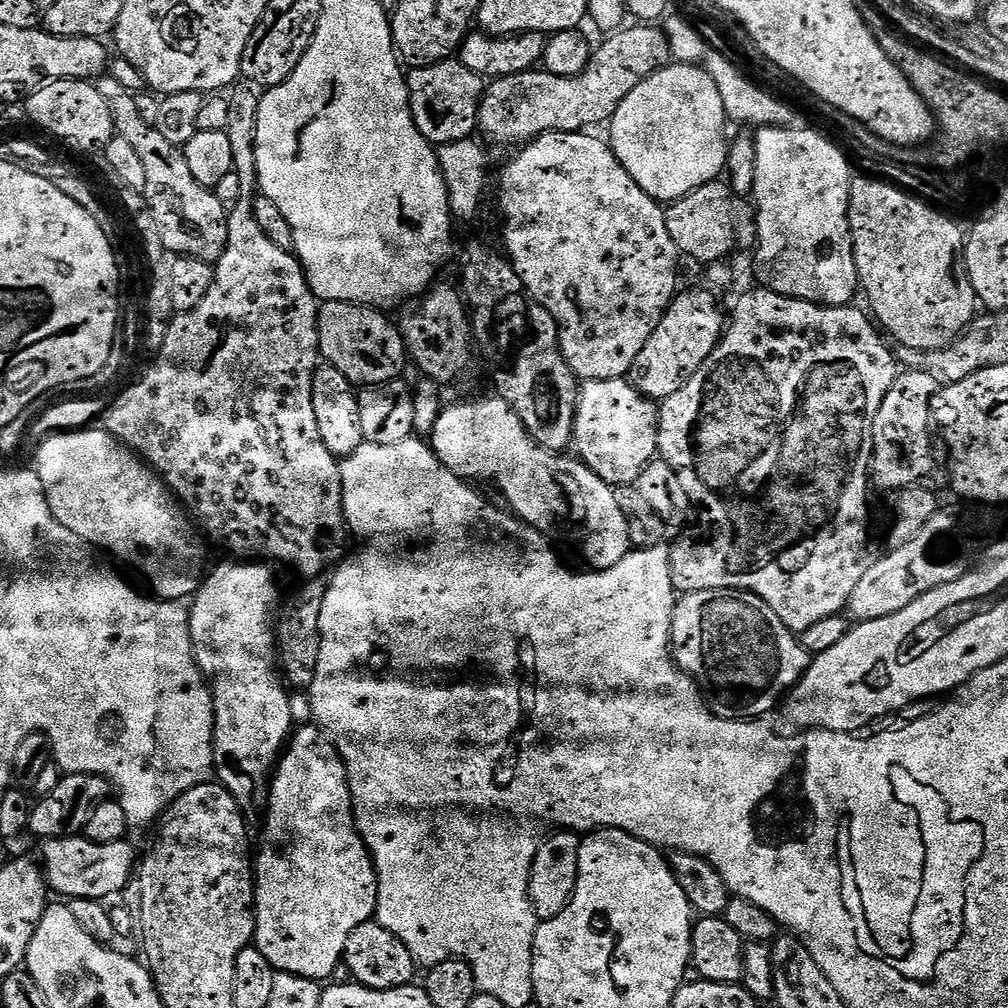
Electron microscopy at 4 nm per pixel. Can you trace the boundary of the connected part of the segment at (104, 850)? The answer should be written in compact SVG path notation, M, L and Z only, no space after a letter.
M63 836L61 840L45 840L44 879L48 881L48 887L60 898L73 900L74 898L90 898L103 901L104 896L112 896L120 892L128 884L128 879L133 879L138 868L136 860L136 848L131 844L131 839L125 838L118 842L90 842L83 836Z

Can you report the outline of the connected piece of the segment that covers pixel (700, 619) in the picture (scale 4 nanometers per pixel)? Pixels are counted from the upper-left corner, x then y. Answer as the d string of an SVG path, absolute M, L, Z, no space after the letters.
M715 588L714 590L698 590L681 595L676 601L676 609L672 615L672 643L670 645L672 658L676 662L676 667L687 672L693 678L700 678L705 672L708 675L708 684L712 687L712 696L710 692L710 707L712 715L720 716L723 720L747 720L749 718L764 718L769 714L768 711L775 706L776 703L783 701L788 693L795 688L796 683L804 677L805 670L808 669L810 663L810 653L807 652L800 644L800 638L797 633L792 632L786 626L786 622L782 622L782 618L778 618L778 614L774 614L774 610L770 610L770 606L761 596L753 592L743 592L737 588Z

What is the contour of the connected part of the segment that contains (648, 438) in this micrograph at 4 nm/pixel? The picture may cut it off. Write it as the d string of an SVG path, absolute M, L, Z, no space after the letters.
M627 379L586 380L576 393L570 448L575 459L610 486L628 486L657 455L658 408Z

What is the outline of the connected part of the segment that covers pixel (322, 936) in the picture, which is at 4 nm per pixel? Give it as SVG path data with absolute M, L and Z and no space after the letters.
M308 722L308 725L306 725L306 726L305 726L305 728L300 728L300 727L297 727L297 728L296 728L296 729L295 729L295 731L293 731L293 733L292 733L292 735L291 735L291 737L290 737L290 739L289 739L289 741L288 741L288 743L287 743L287 745L286 745L286 747L285 747L285 749L284 749L284 751L283 751L283 753L282 753L282 755L281 755L281 757L280 757L280 759L279 759L279 761L278 761L278 763L277 763L277 765L276 765L276 767L275 767L275 769L274 769L274 775L273 775L273 778L272 778L272 783L271 783L271 785L270 785L270 791L269 791L269 793L268 793L268 806L267 806L267 809L266 809L266 815L265 815L265 816L264 816L264 817L263 817L263 819L264 819L264 818L265 818L265 820L264 820L264 841L262 841L262 842L261 842L261 844L260 844L260 853L258 853L258 854L257 854L257 853L255 853L255 856L254 856L254 879L255 879L255 882L256 882L256 934L255 934L255 937L254 937L254 947L256 947L256 948L257 948L257 950L258 950L258 951L259 951L259 952L261 952L261 953L262 953L262 954L266 954L266 962L270 962L270 966L271 966L271 967L272 967L272 968L275 968L275 969L276 969L276 971L277 971L277 972L289 972L289 973L290 973L290 974L298 974L298 975L299 975L299 976L301 976L301 977L302 977L302 978L310 978L310 979L311 979L311 980L319 980L319 981L321 981L321 982L324 982L324 981L327 981L327 980L328 980L328 979L329 979L329 978L332 978L332 977L328 977L328 978L327 978L327 976L332 976L332 975L334 975L334 974L335 974L335 972L336 972L336 967L337 967L337 968L338 968L338 969L339 969L339 968L340 968L340 967L341 967L341 964L342 964L342 961L343 961L343 958L344 958L344 951L345 951L345 950L346 950L346 942L347 942L347 941L348 941L348 940L349 940L349 939L350 939L350 934L354 934L354 930L358 930L358 926L362 926L362 922L366 922L366 921L367 921L367 920L370 920L370 919L373 919L373 917L375 917L375 914L376 914L376 907L377 907L377 906L378 906L378 876L377 876L377 874L376 874L376 864L375 864L375 863L374 863L374 862L373 862L373 861L372 861L372 855L371 855L371 853L369 853L369 852L368 852L368 848L367 848L367 846L366 846L366 845L365 845L365 844L364 844L364 839L363 839L363 837L361 837L361 836L360 836L360 830L359 830L359 828L358 828L358 826L357 826L357 825L356 825L356 815L355 815L355 814L354 814L354 810L353 810L353 809L352 809L352 790L351 790L351 788L350 788L350 782L349 782L349 781L348 781L348 768L347 768L347 766L345 766L345 765L344 765L344 759L343 759L343 758L342 758L342 757L340 757L340 754L339 754L339 752L338 752L338 750L337 750L337 749L336 749L336 747L335 747L335 746L334 746L334 745L332 745L332 739L330 739L330 738L329 738L329 737L328 737L328 734L327 734L327 732L325 732L325 731L324 731L324 729L323 729L323 728L321 728L321 727L319 727L319 726L317 726L317 725L316 725L316 724L315 724L315 723L312 723L312 722Z

